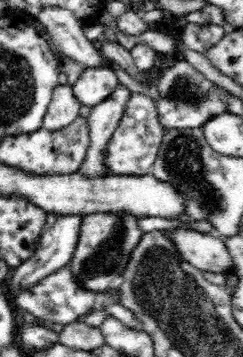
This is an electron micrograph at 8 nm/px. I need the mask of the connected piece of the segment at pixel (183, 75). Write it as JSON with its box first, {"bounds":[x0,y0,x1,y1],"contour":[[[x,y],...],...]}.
{"bounds":[155,57,227,131],"contour":[[[179,57],[176,63],[166,68],[159,77],[156,85],[159,90],[159,98],[155,100],[160,124],[166,131],[179,128],[202,128],[208,119],[227,111],[227,103],[219,96],[219,87],[196,70],[183,57]]]}

